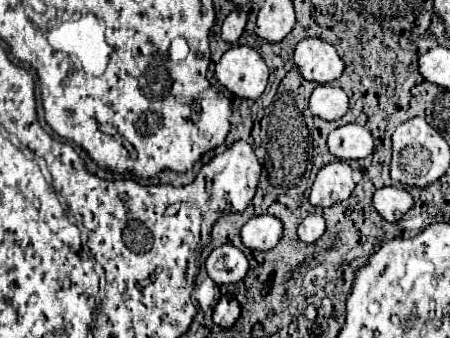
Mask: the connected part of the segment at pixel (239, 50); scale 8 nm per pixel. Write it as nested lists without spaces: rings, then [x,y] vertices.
[[[245,45],[231,47],[215,65],[215,79],[237,97],[257,99],[269,79],[269,69],[261,55]]]

